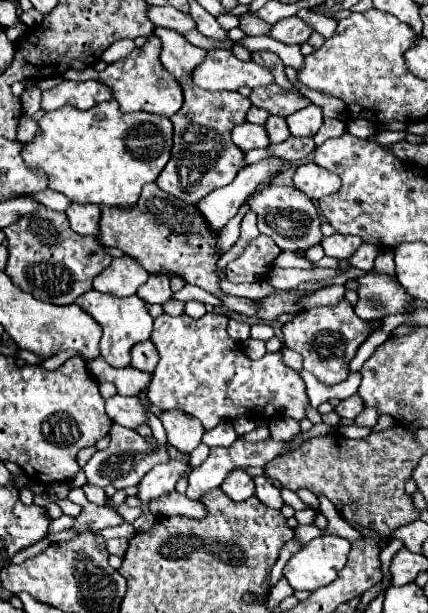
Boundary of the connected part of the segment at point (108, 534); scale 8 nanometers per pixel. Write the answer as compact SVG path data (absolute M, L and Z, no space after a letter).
M124 522L124 524L122 524L122 526L118 526L118 528L92 530L92 534L96 534L96 536L104 536L104 540L110 540L110 538L124 538L124 540L130 540L130 538L136 534L136 530L132 528L132 524Z

